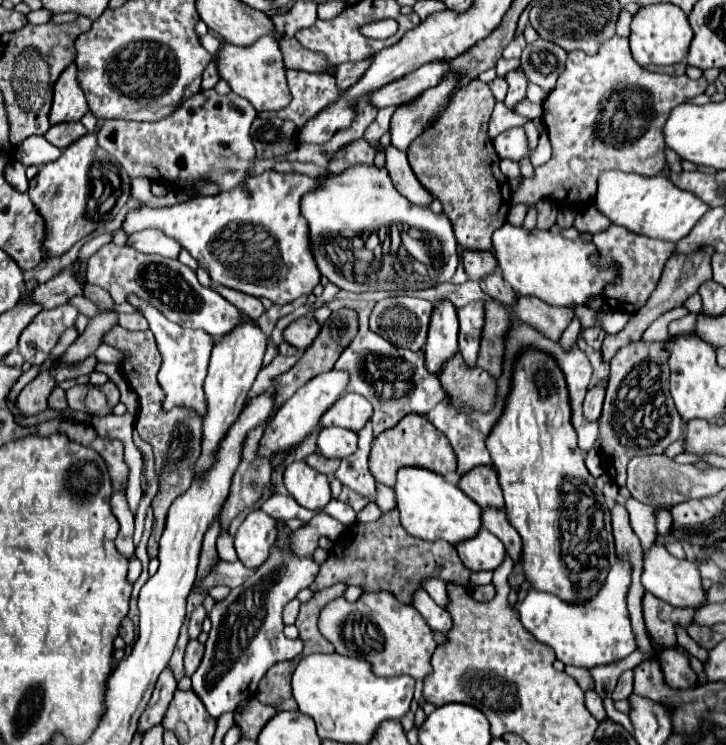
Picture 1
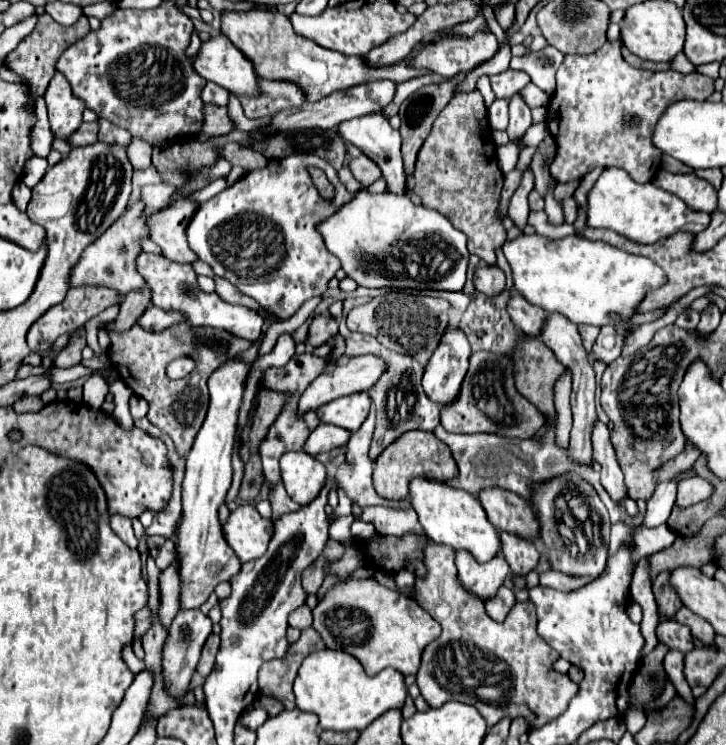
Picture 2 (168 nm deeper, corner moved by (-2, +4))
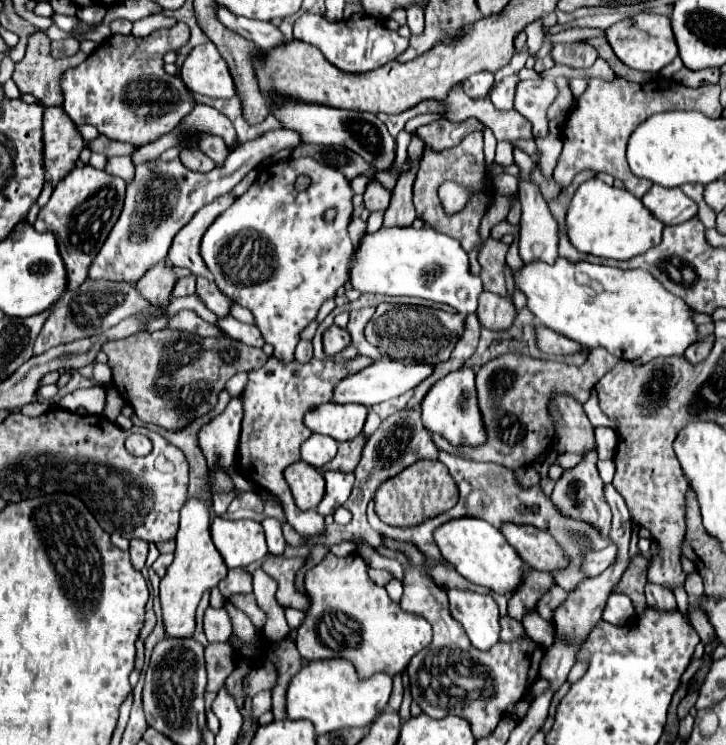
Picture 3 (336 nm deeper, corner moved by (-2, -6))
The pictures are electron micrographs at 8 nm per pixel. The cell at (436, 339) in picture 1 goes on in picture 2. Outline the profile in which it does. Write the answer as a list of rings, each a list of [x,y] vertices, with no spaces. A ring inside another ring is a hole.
[[[447,328],[423,374],[423,390],[431,402],[449,406],[457,400],[469,368],[469,356],[471,348],[463,332],[457,328]]]

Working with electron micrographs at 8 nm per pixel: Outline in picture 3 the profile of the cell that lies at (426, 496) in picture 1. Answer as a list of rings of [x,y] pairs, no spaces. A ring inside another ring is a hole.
[[[453,518],[451,522],[441,524],[435,530],[433,538],[443,558],[447,558],[463,578],[477,586],[491,588],[493,592],[499,594],[511,594],[523,580],[523,574],[527,570],[525,562],[509,546],[505,536],[489,522],[483,522],[481,518]]]

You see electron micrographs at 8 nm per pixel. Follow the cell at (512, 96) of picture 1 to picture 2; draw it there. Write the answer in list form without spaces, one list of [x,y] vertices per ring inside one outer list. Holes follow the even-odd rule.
[[[513,96],[511,98],[511,108],[509,108],[509,126],[507,126],[507,134],[513,142],[519,144],[519,148],[523,150],[525,144],[521,142],[523,134],[527,132],[527,128],[531,126],[531,110],[527,108],[527,104],[523,102],[521,96]]]

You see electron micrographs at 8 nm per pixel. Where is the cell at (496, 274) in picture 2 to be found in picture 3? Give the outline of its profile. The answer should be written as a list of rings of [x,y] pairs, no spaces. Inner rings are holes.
[[[483,292],[479,296],[477,316],[479,316],[479,322],[489,330],[507,330],[513,324],[515,306],[509,298]]]

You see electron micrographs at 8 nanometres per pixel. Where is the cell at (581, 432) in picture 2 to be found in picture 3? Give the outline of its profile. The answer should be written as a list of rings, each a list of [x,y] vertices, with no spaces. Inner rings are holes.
[[[597,448],[587,450],[587,454],[581,454],[581,462],[563,472],[563,476],[555,484],[551,498],[553,498],[555,506],[559,510],[563,510],[563,514],[569,514],[573,518],[579,518],[579,520],[585,520],[585,522],[597,526],[603,536],[609,534],[611,510],[603,498],[603,480],[599,478],[599,472],[597,472]]]

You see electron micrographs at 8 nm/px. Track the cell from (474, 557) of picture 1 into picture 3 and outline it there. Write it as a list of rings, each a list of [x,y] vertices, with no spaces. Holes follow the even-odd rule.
[[[453,588],[449,590],[449,606],[475,648],[489,650],[499,640],[499,608],[493,596]]]

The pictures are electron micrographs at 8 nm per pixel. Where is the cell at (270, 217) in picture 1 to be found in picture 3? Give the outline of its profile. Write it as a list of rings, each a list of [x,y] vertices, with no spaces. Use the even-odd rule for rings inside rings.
[[[289,158],[289,160],[273,162],[273,164],[265,166],[265,168],[259,172],[257,180],[251,184],[251,188],[249,188],[243,196],[239,196],[223,214],[219,214],[219,218],[215,218],[215,222],[207,228],[207,232],[205,232],[203,240],[201,240],[201,258],[203,258],[203,262],[207,264],[207,268],[213,272],[215,284],[217,284],[233,302],[237,302],[237,304],[241,304],[241,306],[245,306],[245,308],[249,308],[249,310],[253,312],[257,328],[261,330],[265,342],[269,342],[269,344],[275,348],[273,356],[275,356],[279,362],[293,362],[293,352],[295,352],[295,346],[297,346],[297,342],[299,342],[299,332],[317,316],[317,310],[321,308],[321,304],[323,304],[325,300],[333,298],[335,292],[337,292],[337,288],[341,288],[341,286],[349,280],[349,258],[351,258],[351,252],[353,252],[353,244],[351,244],[351,238],[349,238],[349,232],[347,232],[347,226],[349,226],[349,220],[351,220],[351,212],[353,212],[351,196],[353,196],[353,190],[351,190],[351,186],[349,186],[349,180],[347,180],[343,174],[339,174],[337,170],[333,170],[333,168],[329,168],[329,166],[323,166],[323,164],[319,164],[319,162],[311,160],[311,158],[299,158],[299,160]],[[299,174],[307,174],[307,176],[311,178],[311,186],[309,186],[305,192],[297,192],[297,190],[295,190],[295,178],[297,178]],[[327,208],[337,208],[337,218],[335,218],[333,224],[327,224],[327,222],[323,220],[323,212],[325,212]]]

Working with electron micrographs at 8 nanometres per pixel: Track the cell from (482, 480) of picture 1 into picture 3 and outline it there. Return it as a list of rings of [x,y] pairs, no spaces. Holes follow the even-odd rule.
[[[511,522],[499,530],[527,566],[535,570],[555,572],[567,564],[565,552],[547,532],[535,530],[535,526],[511,526]]]

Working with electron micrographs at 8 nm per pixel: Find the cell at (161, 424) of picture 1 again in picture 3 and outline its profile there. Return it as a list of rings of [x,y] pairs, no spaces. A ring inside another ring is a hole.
[[[167,328],[139,332],[131,338],[107,340],[103,352],[109,356],[107,364],[113,372],[117,392],[135,408],[137,418],[171,432],[179,432],[195,418],[207,414],[215,406],[215,396],[219,396],[231,376],[241,370],[257,370],[267,362],[261,348],[247,346],[233,338],[203,338]]]

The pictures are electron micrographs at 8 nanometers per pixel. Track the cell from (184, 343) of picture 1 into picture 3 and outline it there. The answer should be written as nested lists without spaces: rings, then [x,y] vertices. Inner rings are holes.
[[[275,128],[251,142],[237,146],[233,152],[229,152],[227,162],[223,166],[217,166],[207,174],[193,172],[187,166],[183,166],[179,160],[171,160],[171,162],[151,160],[139,164],[135,168],[133,184],[127,186],[123,212],[117,224],[113,226],[109,238],[101,246],[99,254],[95,256],[95,262],[89,268],[89,278],[135,284],[151,266],[155,266],[167,256],[173,236],[193,218],[197,210],[213,202],[217,196],[231,192],[231,188],[239,184],[249,174],[249,170],[257,168],[265,158],[285,148],[293,150],[299,144],[301,138],[299,134],[295,134],[295,130]]]

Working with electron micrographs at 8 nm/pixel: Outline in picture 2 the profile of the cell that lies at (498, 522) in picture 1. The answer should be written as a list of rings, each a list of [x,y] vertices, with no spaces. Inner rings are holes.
[[[501,532],[503,556],[515,576],[527,576],[539,564],[539,548],[533,542],[527,542],[519,536]]]

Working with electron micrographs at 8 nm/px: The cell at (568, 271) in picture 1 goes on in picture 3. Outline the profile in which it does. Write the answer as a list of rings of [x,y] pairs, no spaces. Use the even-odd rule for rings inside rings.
[[[557,258],[555,264],[529,262],[515,272],[515,288],[525,294],[527,308],[533,312],[541,326],[547,326],[585,348],[607,348],[615,358],[635,360],[639,358],[647,364],[659,356],[683,354],[689,344],[697,340],[695,324],[691,320],[691,308],[675,294],[663,288],[663,284],[647,274],[647,270],[623,270],[591,262],[571,262],[567,258]]]

